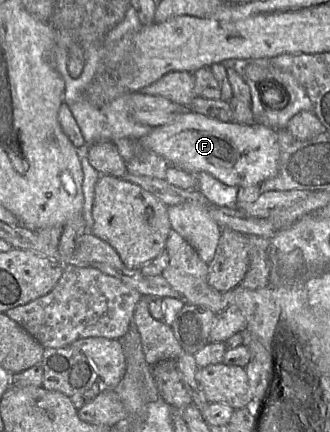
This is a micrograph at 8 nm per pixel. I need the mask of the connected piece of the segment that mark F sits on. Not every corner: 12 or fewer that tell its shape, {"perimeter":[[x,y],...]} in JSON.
{"perimeter":[[187,111],[139,141],[242,188],[278,173],[277,131]]}

